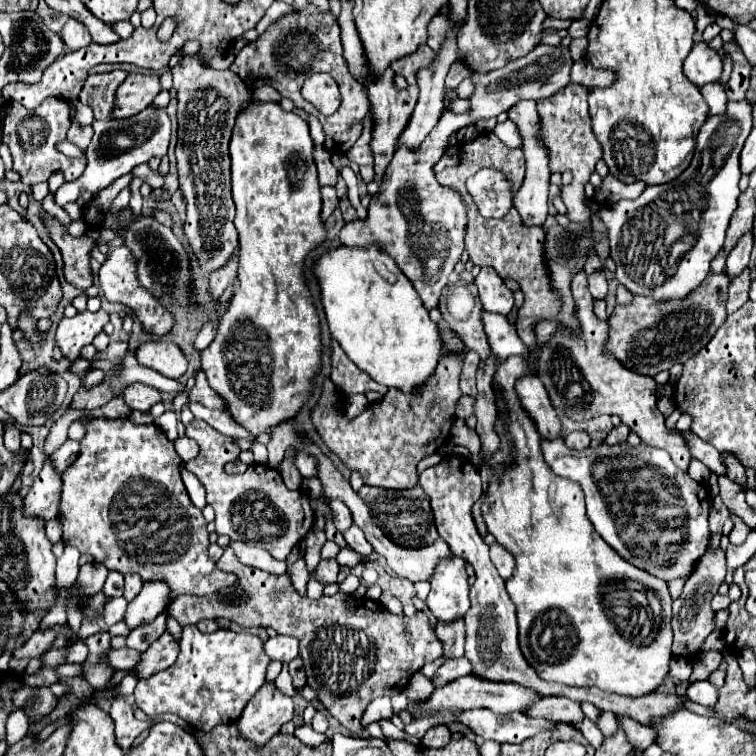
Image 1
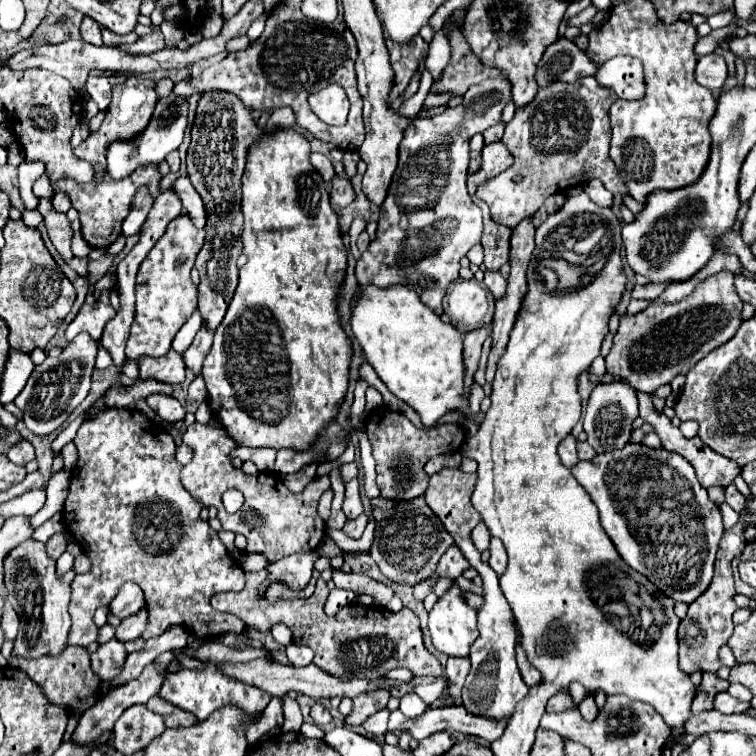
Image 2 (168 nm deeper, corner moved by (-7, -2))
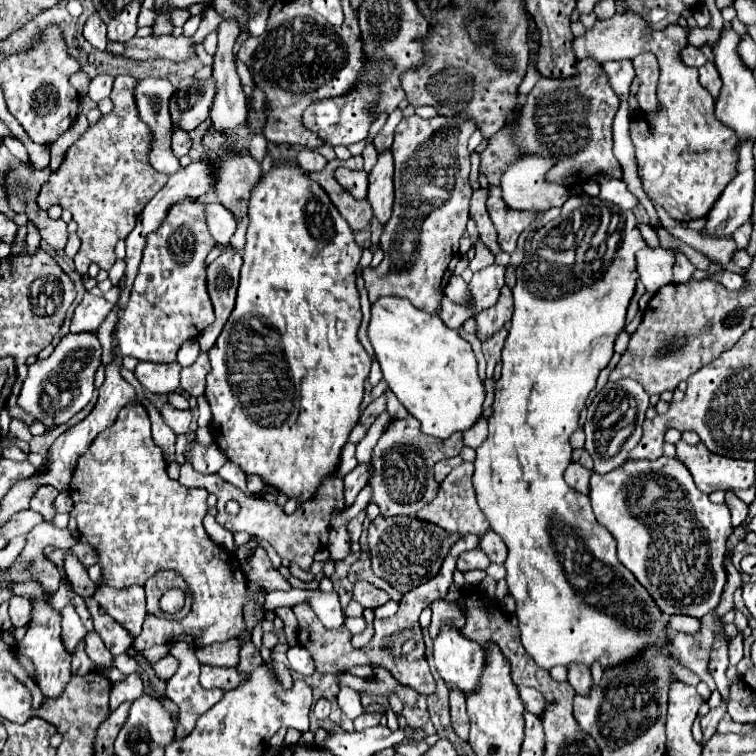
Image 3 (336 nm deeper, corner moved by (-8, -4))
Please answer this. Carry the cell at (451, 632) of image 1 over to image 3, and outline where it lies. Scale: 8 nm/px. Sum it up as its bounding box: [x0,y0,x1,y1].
[450,686,470,740]

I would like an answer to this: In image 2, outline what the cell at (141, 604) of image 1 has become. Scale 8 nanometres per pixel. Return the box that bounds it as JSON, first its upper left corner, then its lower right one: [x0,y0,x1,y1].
[115,608,147,642]

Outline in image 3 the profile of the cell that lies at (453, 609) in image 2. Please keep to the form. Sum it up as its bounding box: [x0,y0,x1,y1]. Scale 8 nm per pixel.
[434,624,484,694]

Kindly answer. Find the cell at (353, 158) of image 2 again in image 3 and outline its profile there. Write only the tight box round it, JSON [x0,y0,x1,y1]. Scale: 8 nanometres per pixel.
[308,155,372,230]

